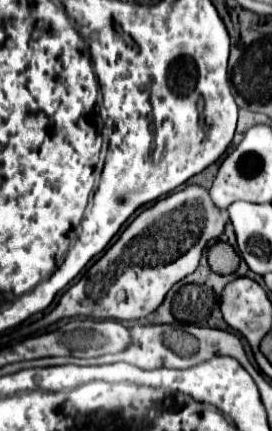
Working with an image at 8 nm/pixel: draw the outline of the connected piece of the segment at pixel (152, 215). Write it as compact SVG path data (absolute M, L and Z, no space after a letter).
M190 185L182 191L172 193L170 197L156 201L152 207L144 209L124 229L124 233L118 237L118 241L88 269L88 275L84 273L84 277L60 297L58 305L48 313L50 323L58 321L62 317L76 317L76 315L94 317L94 319L118 319L118 321L146 317L164 301L166 293L170 291L170 287L174 283L178 283L182 277L186 277L188 273L192 273L198 267L202 249L210 241L216 241L220 237L226 221L228 221L226 211L220 211L210 201L208 191L198 185Z

